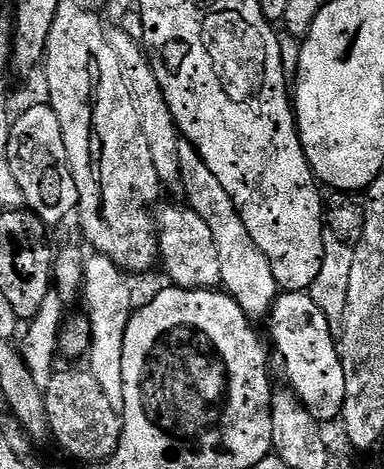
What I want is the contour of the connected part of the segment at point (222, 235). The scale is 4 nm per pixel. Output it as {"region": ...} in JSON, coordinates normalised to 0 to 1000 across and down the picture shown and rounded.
{"region":[[[482,299],[469,307],[469,375],[469,405],[484,412],[482,437],[505,448],[531,478],[542,478],[552,512],[563,512],[563,539],[573,546],[576,616],[604,640],[615,640],[615,648],[625,648],[654,682],[690,680],[714,659],[714,644],[729,625],[719,588],[708,588],[708,563],[698,563],[698,546],[667,529],[667,512],[646,503],[646,486],[635,486],[635,469],[625,469],[625,452],[615,435],[604,435],[604,418],[583,409],[573,384],[563,384],[542,350],[531,350],[516,318]]]}

